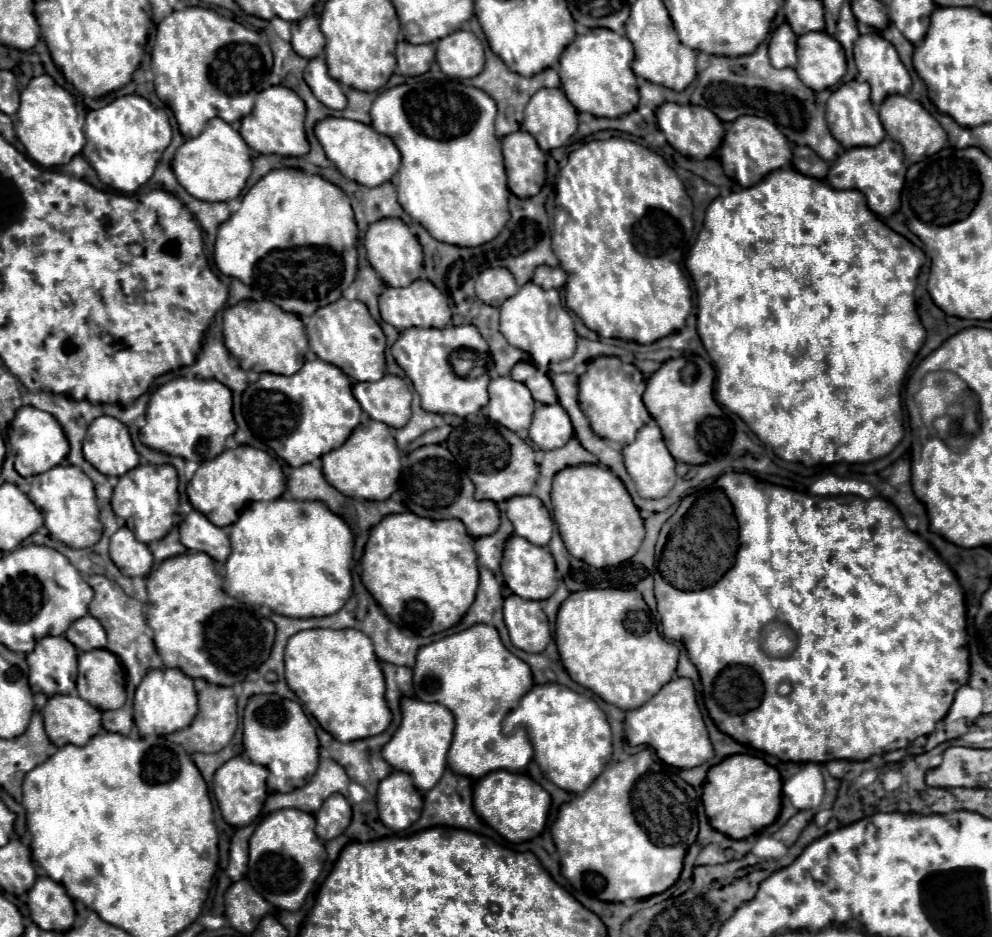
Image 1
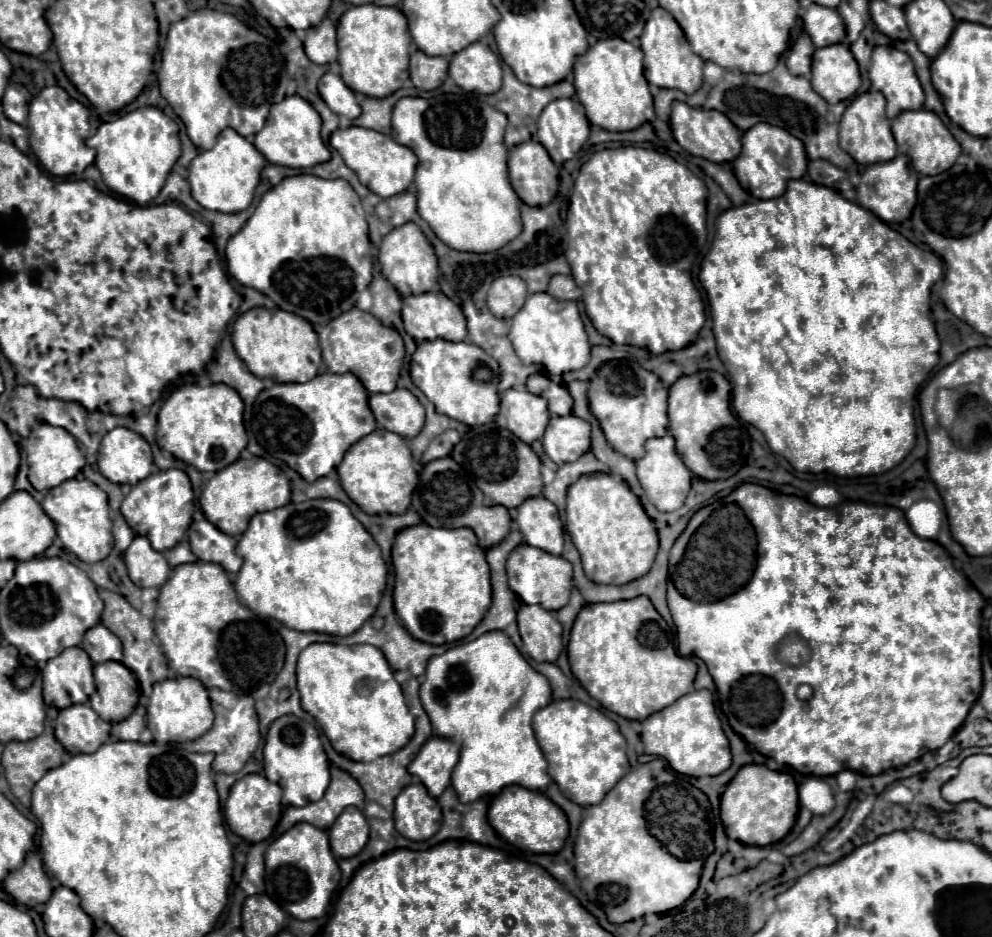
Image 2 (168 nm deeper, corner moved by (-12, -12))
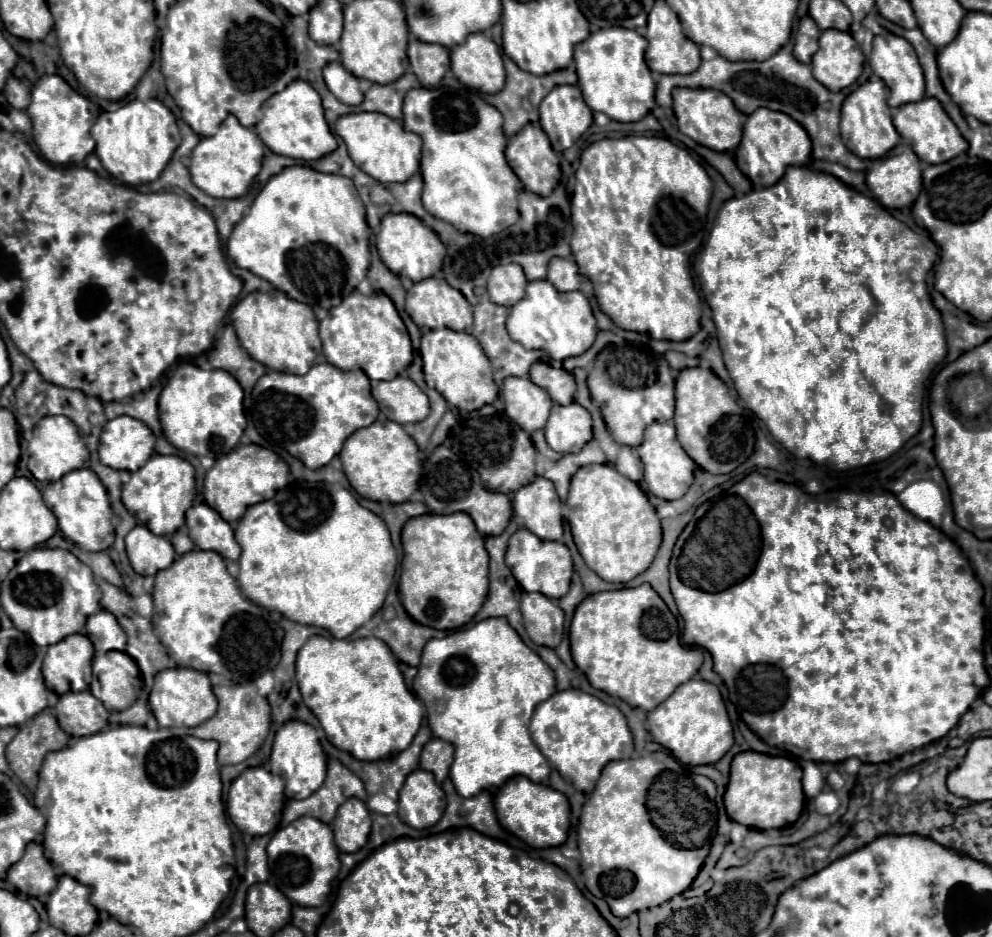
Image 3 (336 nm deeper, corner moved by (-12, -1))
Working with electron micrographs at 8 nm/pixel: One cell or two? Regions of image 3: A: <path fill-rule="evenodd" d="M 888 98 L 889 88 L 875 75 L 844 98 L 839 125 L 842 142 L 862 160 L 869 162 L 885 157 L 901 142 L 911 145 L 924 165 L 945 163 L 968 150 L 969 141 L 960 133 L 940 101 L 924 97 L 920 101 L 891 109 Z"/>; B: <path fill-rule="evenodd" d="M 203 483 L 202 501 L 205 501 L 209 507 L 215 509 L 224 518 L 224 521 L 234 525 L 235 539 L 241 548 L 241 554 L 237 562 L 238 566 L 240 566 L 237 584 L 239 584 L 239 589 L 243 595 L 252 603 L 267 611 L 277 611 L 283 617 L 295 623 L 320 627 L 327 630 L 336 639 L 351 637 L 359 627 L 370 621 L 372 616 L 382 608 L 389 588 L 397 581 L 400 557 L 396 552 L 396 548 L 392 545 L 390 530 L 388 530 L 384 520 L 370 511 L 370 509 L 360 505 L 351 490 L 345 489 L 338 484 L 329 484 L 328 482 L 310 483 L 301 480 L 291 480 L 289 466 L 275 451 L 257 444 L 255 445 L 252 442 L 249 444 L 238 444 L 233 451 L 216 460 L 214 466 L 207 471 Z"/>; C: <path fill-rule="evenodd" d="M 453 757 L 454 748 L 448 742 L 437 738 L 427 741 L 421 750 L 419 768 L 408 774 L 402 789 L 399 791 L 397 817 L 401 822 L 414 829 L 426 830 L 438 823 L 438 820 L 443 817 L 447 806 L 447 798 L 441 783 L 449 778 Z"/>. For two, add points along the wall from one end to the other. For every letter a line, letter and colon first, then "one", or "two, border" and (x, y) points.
A: two, border (892, 109), (891, 121), (901, 141)
B: two, border (291, 480), (270, 498), (252, 504), (235, 525)
C: two, border (419, 768), (428, 770), (440, 784)

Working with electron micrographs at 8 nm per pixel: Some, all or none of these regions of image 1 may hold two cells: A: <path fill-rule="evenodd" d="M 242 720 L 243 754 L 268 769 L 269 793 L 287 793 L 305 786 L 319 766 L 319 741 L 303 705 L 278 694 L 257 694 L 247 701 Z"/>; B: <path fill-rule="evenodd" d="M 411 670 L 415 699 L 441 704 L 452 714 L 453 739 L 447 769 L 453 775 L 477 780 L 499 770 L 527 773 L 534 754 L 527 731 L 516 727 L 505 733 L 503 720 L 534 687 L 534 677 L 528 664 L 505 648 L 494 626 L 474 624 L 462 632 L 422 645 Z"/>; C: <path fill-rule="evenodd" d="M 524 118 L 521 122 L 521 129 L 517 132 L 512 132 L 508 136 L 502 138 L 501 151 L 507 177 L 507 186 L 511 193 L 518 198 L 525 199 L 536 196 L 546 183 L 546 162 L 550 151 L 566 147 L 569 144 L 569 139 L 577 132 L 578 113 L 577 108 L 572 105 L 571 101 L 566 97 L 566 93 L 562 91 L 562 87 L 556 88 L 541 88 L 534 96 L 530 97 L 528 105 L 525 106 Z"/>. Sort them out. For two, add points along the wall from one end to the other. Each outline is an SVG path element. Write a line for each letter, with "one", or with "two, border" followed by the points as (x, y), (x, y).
A: one
B: one
C: two, border (520, 129), (527, 131), (537, 145), (547, 154)

